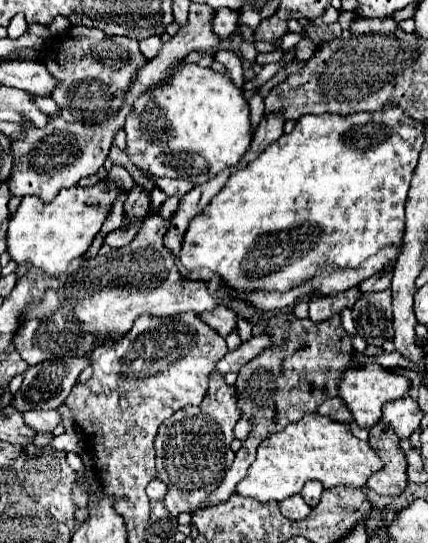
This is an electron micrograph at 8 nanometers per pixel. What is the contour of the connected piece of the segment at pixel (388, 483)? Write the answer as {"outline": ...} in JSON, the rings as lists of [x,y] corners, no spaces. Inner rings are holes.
{"outline":[[[380,422],[370,430],[370,444],[382,458],[384,468],[368,480],[368,488],[380,496],[398,496],[406,490],[406,456],[400,448],[400,438],[388,422]]]}

